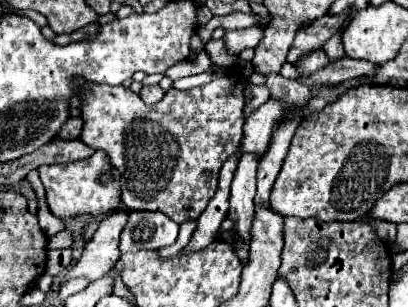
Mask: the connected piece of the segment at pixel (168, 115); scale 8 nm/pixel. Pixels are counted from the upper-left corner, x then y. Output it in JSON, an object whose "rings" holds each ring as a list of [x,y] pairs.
{"rings":[[[232,72],[230,74],[223,74],[217,79],[208,84],[202,86],[196,86],[196,88],[190,88],[190,90],[168,90],[164,94],[164,98],[160,102],[156,102],[154,106],[146,106],[138,94],[130,92],[128,88],[124,86],[106,86],[106,84],[92,84],[92,88],[84,90],[80,94],[84,106],[82,106],[82,120],[84,120],[84,130],[82,130],[82,136],[80,140],[84,140],[84,144],[88,144],[90,148],[94,150],[102,150],[106,152],[110,164],[114,168],[120,170],[122,178],[124,178],[124,186],[122,186],[122,202],[126,204],[128,210],[152,210],[152,212],[164,212],[166,216],[170,216],[174,222],[182,224],[182,222],[188,222],[188,220],[198,220],[198,216],[206,210],[210,198],[216,194],[216,188],[218,188],[218,172],[224,164],[224,160],[228,160],[228,156],[232,156],[238,146],[240,146],[240,136],[242,136],[242,126],[244,126],[244,92],[248,83],[245,82],[248,79],[240,72]]]}

